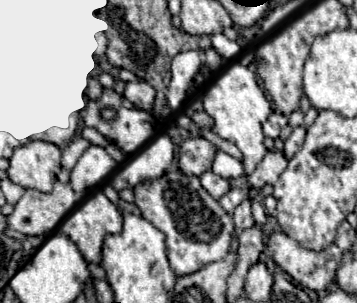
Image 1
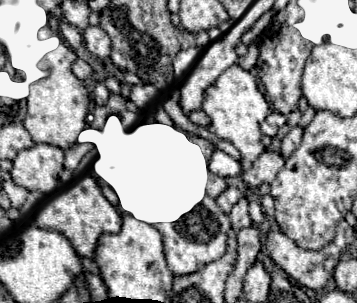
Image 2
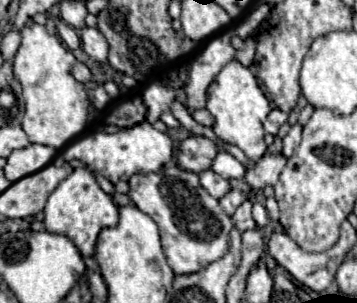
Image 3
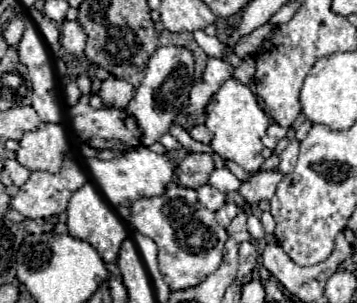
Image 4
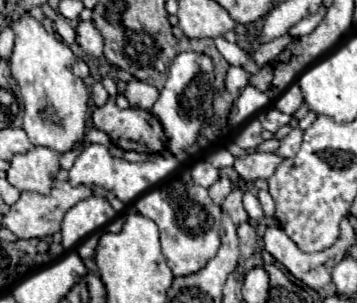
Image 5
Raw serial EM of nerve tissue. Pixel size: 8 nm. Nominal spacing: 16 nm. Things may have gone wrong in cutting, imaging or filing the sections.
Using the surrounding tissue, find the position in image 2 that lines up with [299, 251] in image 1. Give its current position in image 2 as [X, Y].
[297, 250]

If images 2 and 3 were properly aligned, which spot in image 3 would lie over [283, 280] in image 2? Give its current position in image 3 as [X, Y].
[286, 282]

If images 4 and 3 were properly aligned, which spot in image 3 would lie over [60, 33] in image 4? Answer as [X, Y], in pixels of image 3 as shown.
[80, 39]

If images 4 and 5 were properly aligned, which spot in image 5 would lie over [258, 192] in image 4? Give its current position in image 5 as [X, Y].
[254, 170]

